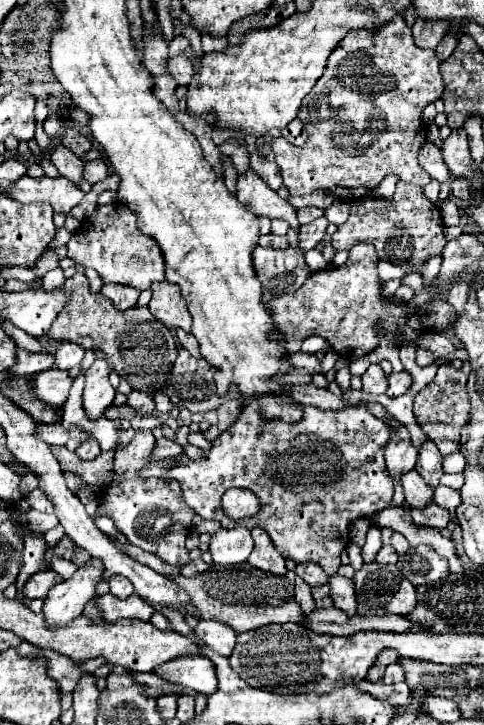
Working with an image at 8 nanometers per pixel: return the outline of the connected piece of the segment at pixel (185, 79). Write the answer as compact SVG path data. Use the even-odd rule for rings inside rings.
M178 54L176 58L172 58L168 62L168 72L172 74L172 78L180 84L180 86L188 86L192 76L194 76L194 66L188 60L186 54Z

